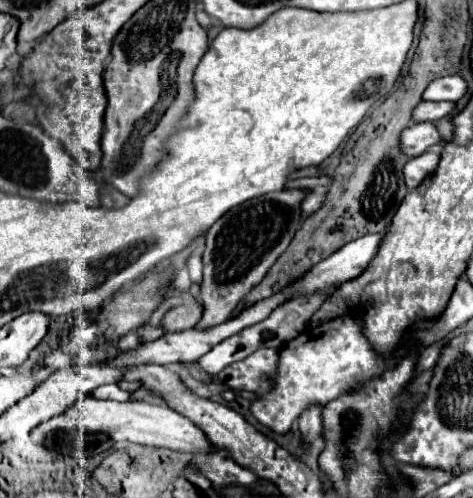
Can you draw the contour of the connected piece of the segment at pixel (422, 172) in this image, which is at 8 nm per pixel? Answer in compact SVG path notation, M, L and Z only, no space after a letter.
M424 152L416 158L410 158L404 166L404 184L408 188L414 188L416 184L420 184L424 180L424 176L428 176L428 172L432 172L436 168L440 154L438 152Z

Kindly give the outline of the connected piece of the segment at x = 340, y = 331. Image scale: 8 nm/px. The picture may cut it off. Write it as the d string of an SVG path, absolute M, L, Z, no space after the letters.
M358 314L334 318L318 328L302 332L280 350L272 388L256 394L256 400L250 402L250 412L270 432L286 434L302 412L312 406L326 406L358 382L366 382L366 378L380 374L388 364L390 362L372 354L368 340L360 334Z

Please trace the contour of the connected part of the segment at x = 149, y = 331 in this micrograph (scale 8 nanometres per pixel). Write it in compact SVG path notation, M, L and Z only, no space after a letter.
M158 324L142 326L142 328L136 332L136 336L138 336L140 342L144 342L144 340L156 340L156 338L160 338L162 334L164 334L164 330L162 330Z

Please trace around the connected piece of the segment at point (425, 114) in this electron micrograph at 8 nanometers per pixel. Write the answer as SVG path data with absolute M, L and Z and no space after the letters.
M420 102L412 110L414 122L434 122L448 116L454 108L454 102Z

